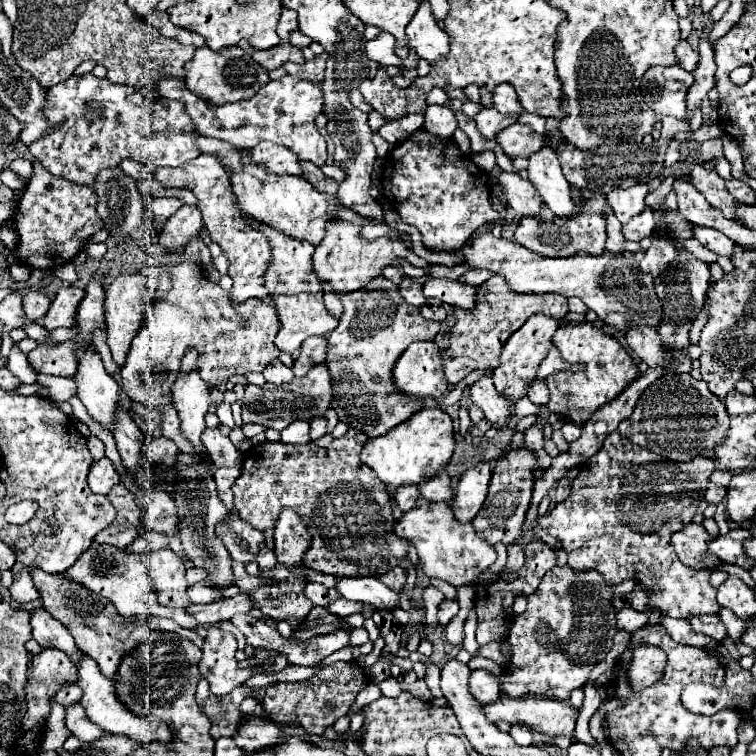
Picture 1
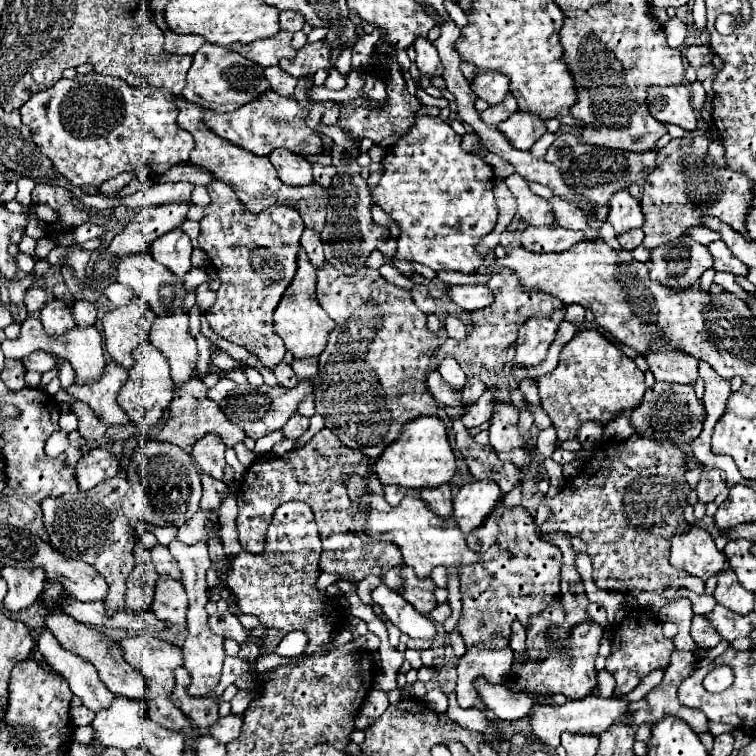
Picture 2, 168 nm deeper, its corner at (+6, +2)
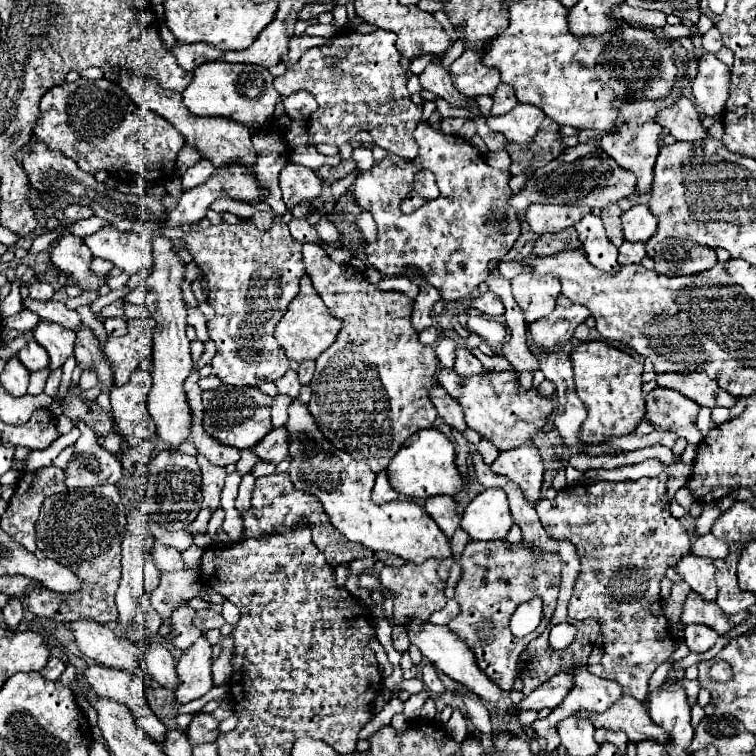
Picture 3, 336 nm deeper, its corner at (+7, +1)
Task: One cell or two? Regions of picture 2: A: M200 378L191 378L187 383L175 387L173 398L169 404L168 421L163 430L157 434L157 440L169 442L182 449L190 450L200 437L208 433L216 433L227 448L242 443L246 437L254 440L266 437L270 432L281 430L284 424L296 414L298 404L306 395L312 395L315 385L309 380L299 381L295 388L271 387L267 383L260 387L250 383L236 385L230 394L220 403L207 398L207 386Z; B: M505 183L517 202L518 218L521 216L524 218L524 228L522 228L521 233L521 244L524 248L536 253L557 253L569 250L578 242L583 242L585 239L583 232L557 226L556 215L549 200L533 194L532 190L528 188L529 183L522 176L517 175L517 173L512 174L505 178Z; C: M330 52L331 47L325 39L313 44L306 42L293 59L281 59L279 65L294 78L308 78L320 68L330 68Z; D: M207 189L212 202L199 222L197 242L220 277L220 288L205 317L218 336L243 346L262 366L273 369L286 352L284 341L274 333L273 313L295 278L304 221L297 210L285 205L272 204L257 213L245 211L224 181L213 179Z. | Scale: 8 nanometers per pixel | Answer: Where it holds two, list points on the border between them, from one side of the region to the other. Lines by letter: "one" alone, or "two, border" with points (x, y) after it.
A: two, border (219, 403), (217, 406), (246, 436)
B: two, border (556, 225), (531, 226), (527, 224), (524, 226)
C: one
D: one

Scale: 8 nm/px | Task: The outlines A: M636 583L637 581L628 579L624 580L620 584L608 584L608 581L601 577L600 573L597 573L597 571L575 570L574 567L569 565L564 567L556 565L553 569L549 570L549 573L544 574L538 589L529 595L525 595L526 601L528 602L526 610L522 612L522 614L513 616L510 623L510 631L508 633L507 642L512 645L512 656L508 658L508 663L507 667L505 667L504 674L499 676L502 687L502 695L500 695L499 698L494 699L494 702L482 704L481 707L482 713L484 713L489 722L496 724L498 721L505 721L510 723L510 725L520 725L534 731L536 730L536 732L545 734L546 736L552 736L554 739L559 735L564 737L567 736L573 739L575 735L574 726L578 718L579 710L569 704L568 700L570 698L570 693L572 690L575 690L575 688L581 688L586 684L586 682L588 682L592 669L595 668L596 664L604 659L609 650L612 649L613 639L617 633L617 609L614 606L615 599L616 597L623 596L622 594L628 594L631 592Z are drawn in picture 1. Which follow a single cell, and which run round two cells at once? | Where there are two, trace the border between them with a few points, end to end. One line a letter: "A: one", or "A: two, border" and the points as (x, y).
A: two, border (502, 694), (510, 697), (525, 697), (527, 695), (545, 696), (547, 698), (567, 701)

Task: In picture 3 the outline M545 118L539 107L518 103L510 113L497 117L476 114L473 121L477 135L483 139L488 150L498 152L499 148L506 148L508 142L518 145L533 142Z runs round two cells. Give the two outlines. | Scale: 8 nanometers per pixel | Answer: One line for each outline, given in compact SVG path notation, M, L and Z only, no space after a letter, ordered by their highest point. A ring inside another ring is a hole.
M518 103L510 113L497 117L489 115L487 125L491 131L503 133L507 142L528 145L533 142L545 118L539 107Z
M476 114L473 121L475 123L477 135L483 139L488 150L491 150L491 152L498 152L499 148L506 148L508 144L507 138L503 136L503 133L491 131L491 129L489 129L487 117L485 117L485 115Z

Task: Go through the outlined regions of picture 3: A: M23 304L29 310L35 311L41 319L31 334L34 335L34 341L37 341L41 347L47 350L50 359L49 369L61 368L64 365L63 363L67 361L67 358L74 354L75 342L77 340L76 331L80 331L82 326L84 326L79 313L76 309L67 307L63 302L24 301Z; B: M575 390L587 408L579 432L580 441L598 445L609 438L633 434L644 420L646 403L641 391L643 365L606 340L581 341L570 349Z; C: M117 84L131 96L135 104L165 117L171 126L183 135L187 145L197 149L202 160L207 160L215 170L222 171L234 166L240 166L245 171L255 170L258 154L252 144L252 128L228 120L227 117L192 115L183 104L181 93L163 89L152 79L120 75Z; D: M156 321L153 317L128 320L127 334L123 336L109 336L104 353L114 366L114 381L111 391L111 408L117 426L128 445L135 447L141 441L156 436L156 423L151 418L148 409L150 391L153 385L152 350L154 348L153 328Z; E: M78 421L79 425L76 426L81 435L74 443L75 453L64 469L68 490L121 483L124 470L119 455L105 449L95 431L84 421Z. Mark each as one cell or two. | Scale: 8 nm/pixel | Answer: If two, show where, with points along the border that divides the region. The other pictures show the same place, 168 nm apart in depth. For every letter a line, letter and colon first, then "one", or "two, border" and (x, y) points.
A: two, border (41, 320), (48, 319), (75, 331)
B: one
C: one
D: two, border (151, 370), (147, 367), (139, 367), (123, 384), (115, 386)
E: one

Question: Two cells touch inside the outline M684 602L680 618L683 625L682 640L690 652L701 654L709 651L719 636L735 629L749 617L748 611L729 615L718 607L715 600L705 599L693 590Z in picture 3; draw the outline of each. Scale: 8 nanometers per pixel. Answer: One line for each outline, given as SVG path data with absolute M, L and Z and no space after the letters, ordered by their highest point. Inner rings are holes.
M691 590L681 613L681 625L698 623L707 625L718 635L725 635L728 631L741 625L749 617L748 611L740 611L737 615L729 615L718 607L715 600L703 598L700 593Z
M691 623L683 625L682 640L690 652L705 653L709 651L719 636L715 630L707 628L707 625Z

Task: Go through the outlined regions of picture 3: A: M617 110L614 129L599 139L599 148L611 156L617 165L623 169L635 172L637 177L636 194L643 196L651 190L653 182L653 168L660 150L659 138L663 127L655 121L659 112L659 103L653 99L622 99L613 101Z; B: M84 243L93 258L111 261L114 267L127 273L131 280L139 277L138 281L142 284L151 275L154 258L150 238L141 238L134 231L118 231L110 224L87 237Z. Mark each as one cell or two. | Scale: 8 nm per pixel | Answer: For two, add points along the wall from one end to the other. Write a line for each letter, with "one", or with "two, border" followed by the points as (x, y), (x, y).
A: one
B: one

